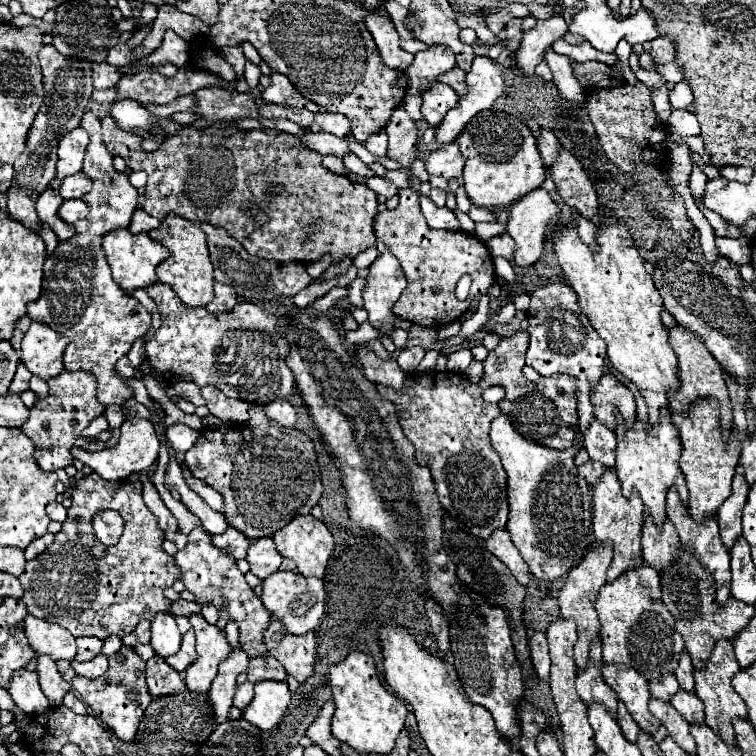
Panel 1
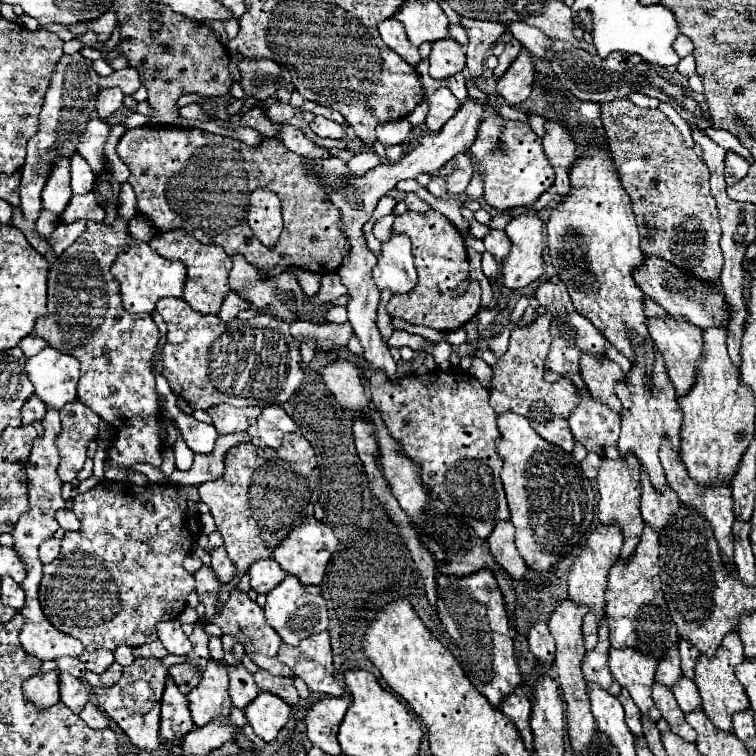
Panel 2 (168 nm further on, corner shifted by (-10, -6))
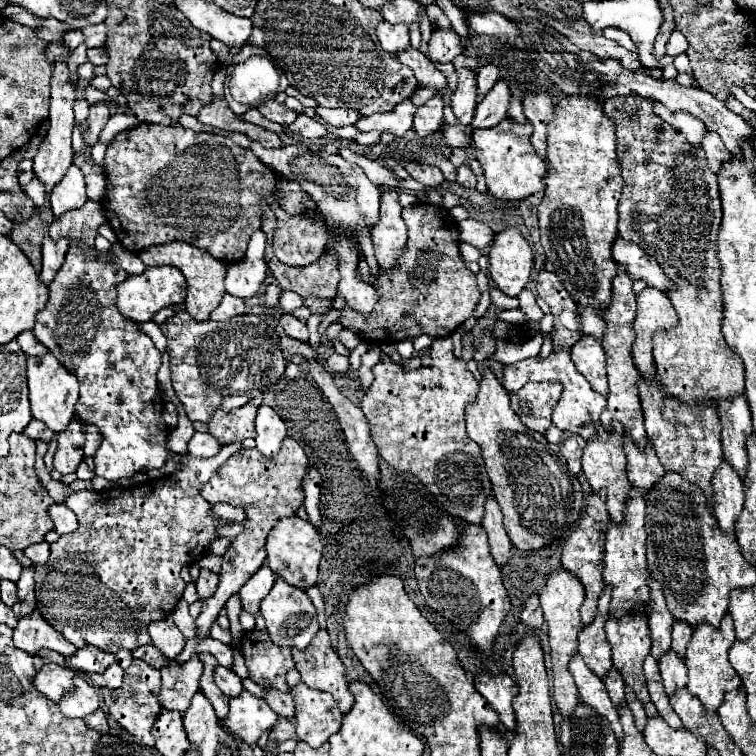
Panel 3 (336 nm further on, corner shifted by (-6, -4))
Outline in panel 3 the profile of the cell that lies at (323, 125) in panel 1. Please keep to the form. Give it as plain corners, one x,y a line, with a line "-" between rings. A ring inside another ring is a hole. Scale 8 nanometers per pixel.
300,114
288,128
290,128
290,132
294,132
302,138
310,138
310,140
318,140
318,138
324,138
328,134
324,124
320,124
318,120
314,120
306,114

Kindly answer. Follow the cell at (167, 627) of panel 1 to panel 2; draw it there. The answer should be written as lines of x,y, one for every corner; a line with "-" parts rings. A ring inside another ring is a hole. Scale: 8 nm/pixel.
178,620
158,622
156,634
170,654
188,654
192,650
192,644
190,644
188,636
182,632
182,626

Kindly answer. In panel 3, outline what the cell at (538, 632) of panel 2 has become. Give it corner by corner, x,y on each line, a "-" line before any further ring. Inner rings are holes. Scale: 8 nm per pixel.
530,596
526,600
526,606
522,610
522,622
526,628
540,632
544,628
544,616
542,616
542,608
538,602
538,596

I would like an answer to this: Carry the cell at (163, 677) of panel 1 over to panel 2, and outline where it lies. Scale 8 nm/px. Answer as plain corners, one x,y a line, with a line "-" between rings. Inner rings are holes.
168,678
164,696
162,696
162,714
160,714
160,742
170,744
172,740
180,740
194,728
188,710
188,698
174,686
172,678

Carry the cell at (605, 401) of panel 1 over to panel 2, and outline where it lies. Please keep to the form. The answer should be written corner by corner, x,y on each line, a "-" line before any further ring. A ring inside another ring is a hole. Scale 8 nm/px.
582,354
580,376
596,400
608,404
614,412
622,410
620,400
614,394
614,384
624,376
624,372
616,362
612,362
610,358

